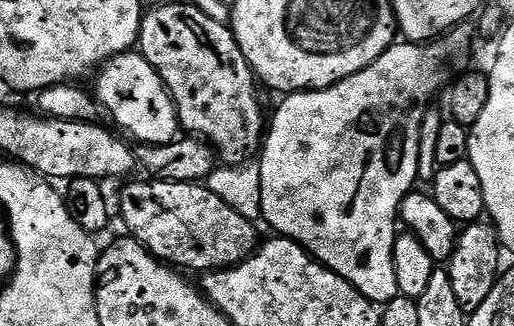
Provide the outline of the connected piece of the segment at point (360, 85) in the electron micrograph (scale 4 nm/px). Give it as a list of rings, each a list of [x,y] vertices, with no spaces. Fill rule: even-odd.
[[[463,23],[456,28],[451,29],[441,39],[433,43],[395,43],[391,45],[376,63],[364,67],[364,71],[356,71],[348,79],[336,83],[327,89],[312,89],[300,93],[291,93],[283,96],[278,105],[278,110],[274,113],[274,118],[269,118],[268,132],[264,137],[264,144],[260,150],[260,180],[262,182],[262,215],[261,220],[267,221],[274,228],[273,232],[280,237],[290,237],[301,245],[314,260],[331,269],[336,275],[340,275],[360,295],[364,295],[369,301],[381,307],[389,303],[392,299],[399,297],[399,291],[396,287],[396,267],[392,263],[392,251],[394,250],[394,240],[398,238],[400,232],[400,210],[402,200],[415,188],[414,181],[419,180],[418,175],[418,152],[420,151],[420,131],[422,130],[422,115],[424,110],[431,104],[430,101],[447,84],[446,72],[450,65],[457,63],[461,57],[466,57],[470,53],[470,48],[474,45],[473,24]]]

